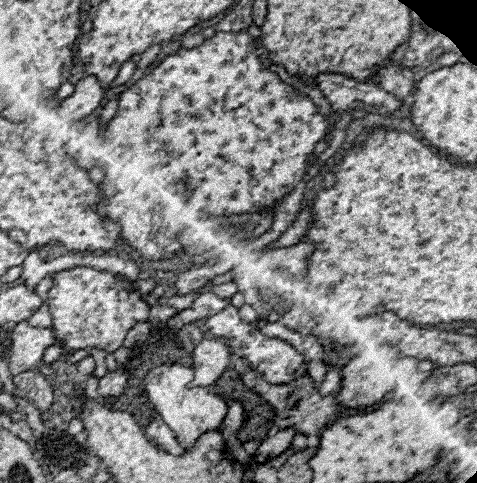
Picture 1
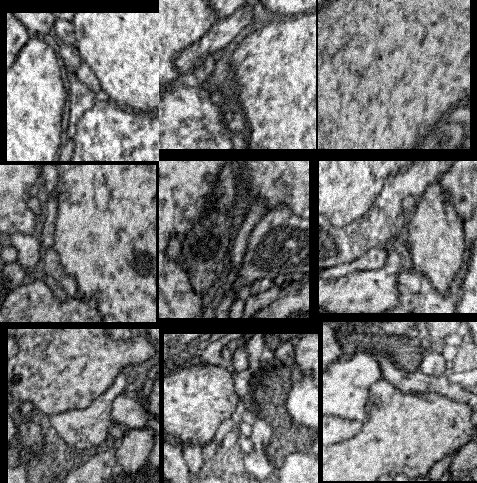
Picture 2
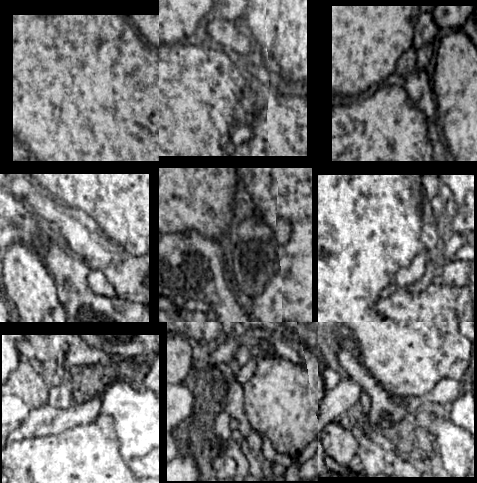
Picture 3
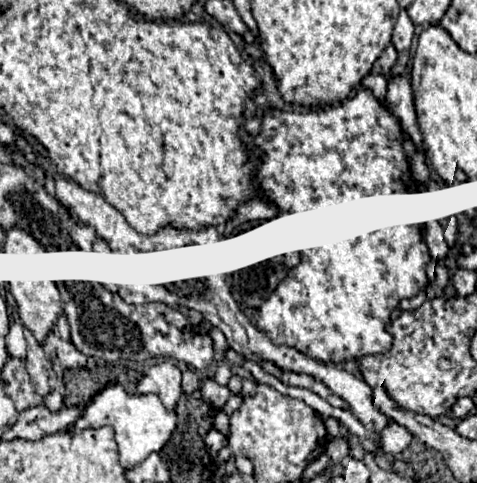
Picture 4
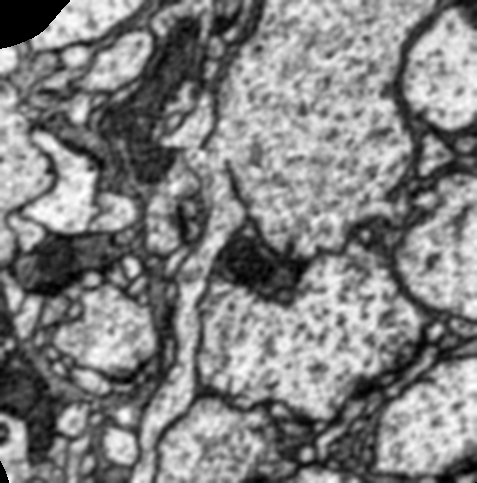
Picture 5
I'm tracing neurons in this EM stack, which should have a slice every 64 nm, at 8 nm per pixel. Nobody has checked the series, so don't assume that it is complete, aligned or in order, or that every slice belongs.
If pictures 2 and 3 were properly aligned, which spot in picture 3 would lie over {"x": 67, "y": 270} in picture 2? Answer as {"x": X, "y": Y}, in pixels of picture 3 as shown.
{"x": 407, "y": 270}

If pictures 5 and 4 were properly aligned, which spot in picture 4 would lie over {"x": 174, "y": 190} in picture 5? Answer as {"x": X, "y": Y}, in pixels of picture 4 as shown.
{"x": 161, "y": 326}

